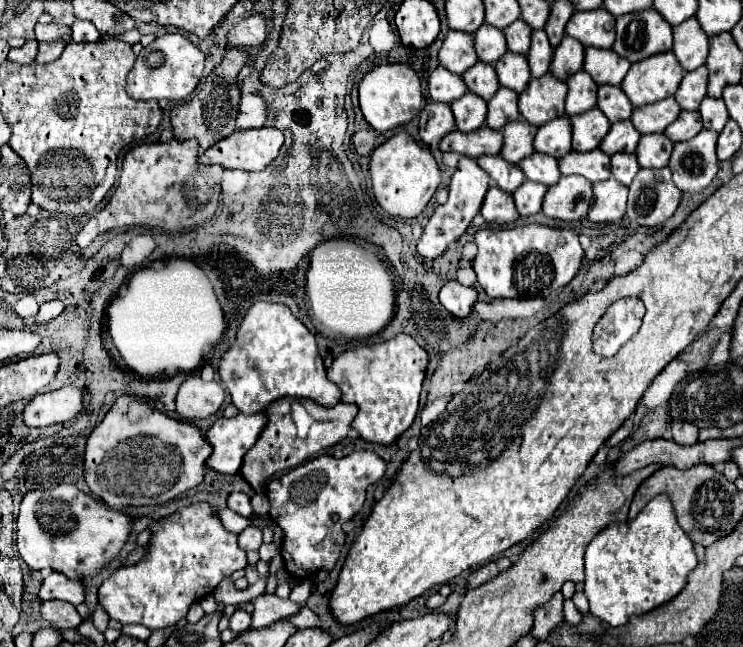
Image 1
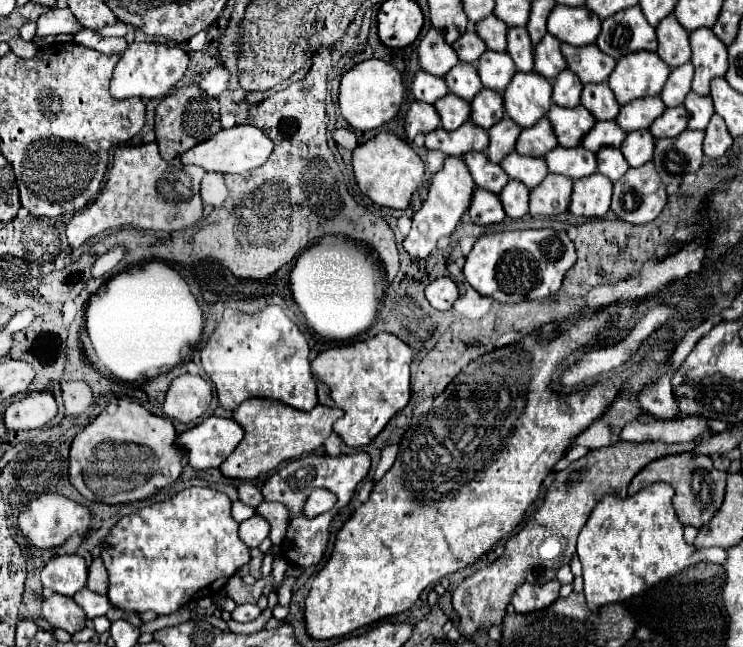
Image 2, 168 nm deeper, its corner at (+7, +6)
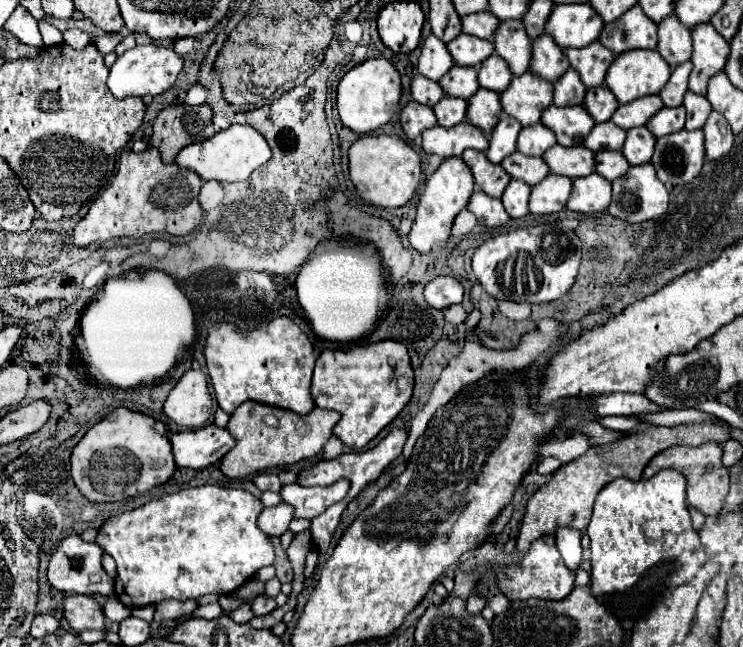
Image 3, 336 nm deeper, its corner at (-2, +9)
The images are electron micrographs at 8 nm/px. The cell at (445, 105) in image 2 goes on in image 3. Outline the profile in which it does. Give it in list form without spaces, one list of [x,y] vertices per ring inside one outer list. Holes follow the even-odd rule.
[[[446,95],[432,109],[436,113],[438,125],[454,127],[456,123],[462,123],[466,119],[466,107],[468,107],[468,103],[464,99],[456,99],[456,97]]]

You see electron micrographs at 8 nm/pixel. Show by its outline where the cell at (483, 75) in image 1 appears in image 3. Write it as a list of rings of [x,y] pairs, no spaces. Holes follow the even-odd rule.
[[[454,65],[452,71],[448,71],[438,83],[442,85],[446,95],[462,97],[462,99],[470,99],[480,89],[478,73],[476,73],[474,67]]]

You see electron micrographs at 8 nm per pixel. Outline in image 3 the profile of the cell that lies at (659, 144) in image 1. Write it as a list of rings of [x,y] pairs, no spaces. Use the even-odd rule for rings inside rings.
[[[634,127],[628,131],[624,145],[626,151],[622,149],[622,153],[626,155],[630,165],[644,165],[652,159],[654,145],[656,145],[656,137],[646,127]]]

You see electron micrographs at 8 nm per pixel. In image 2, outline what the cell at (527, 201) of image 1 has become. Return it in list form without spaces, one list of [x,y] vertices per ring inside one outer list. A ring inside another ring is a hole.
[[[509,180],[499,194],[499,200],[509,218],[521,218],[529,212],[529,190],[523,186],[523,182]]]

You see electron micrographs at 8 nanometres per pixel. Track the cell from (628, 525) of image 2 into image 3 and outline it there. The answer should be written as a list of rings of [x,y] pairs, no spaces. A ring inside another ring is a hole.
[[[660,471],[652,479],[616,479],[608,483],[596,497],[588,537],[594,597],[626,591],[660,561],[676,559],[686,549],[704,549],[690,523],[686,479],[680,471]]]

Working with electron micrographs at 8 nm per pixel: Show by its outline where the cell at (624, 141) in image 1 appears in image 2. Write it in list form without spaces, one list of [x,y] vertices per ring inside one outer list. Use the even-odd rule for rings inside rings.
[[[615,120],[609,122],[595,122],[595,126],[589,130],[589,134],[583,138],[581,146],[591,150],[591,152],[599,152],[605,146],[613,146],[619,148],[621,142],[625,140],[625,132],[617,126]]]

